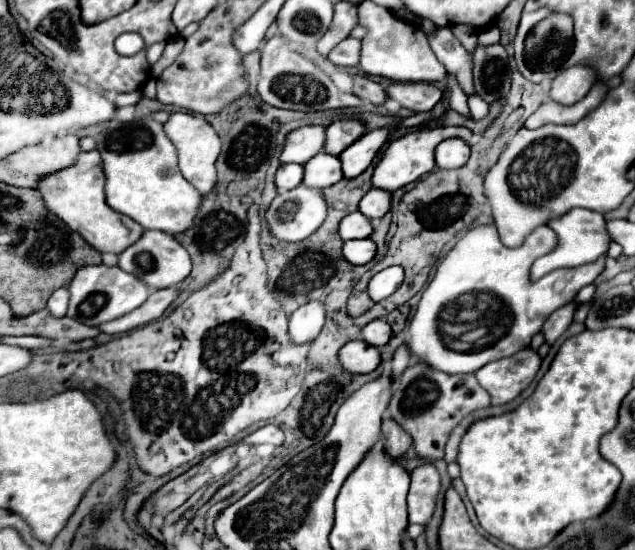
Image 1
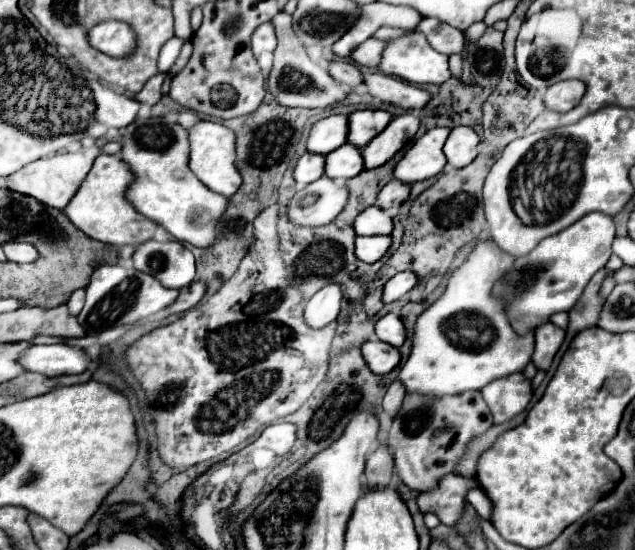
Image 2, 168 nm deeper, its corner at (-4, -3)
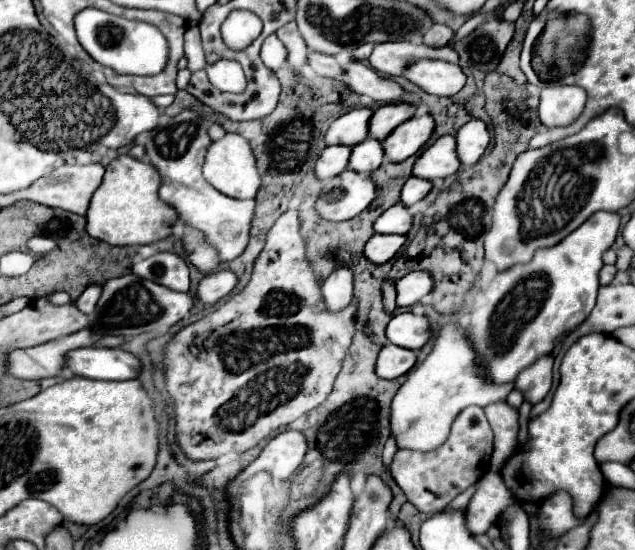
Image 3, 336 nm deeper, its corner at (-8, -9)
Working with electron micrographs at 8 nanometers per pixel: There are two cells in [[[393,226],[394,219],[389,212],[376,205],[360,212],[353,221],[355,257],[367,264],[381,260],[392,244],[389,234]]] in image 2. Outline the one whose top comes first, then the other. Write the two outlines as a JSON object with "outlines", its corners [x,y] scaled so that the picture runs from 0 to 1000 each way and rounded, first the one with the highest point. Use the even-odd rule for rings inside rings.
{"outlines":[[[[592,373],[567,385],[559,402],[556,416],[561,429],[606,429],[617,424],[620,398],[605,382],[598,382]]],[[[613,427],[606,429],[561,429],[557,436],[559,467],[569,476],[587,480],[600,473],[616,447]]]]}

